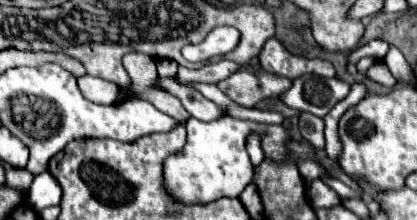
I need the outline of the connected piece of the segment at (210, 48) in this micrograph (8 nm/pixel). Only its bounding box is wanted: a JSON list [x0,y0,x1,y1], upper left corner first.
[181,27,239,63]

